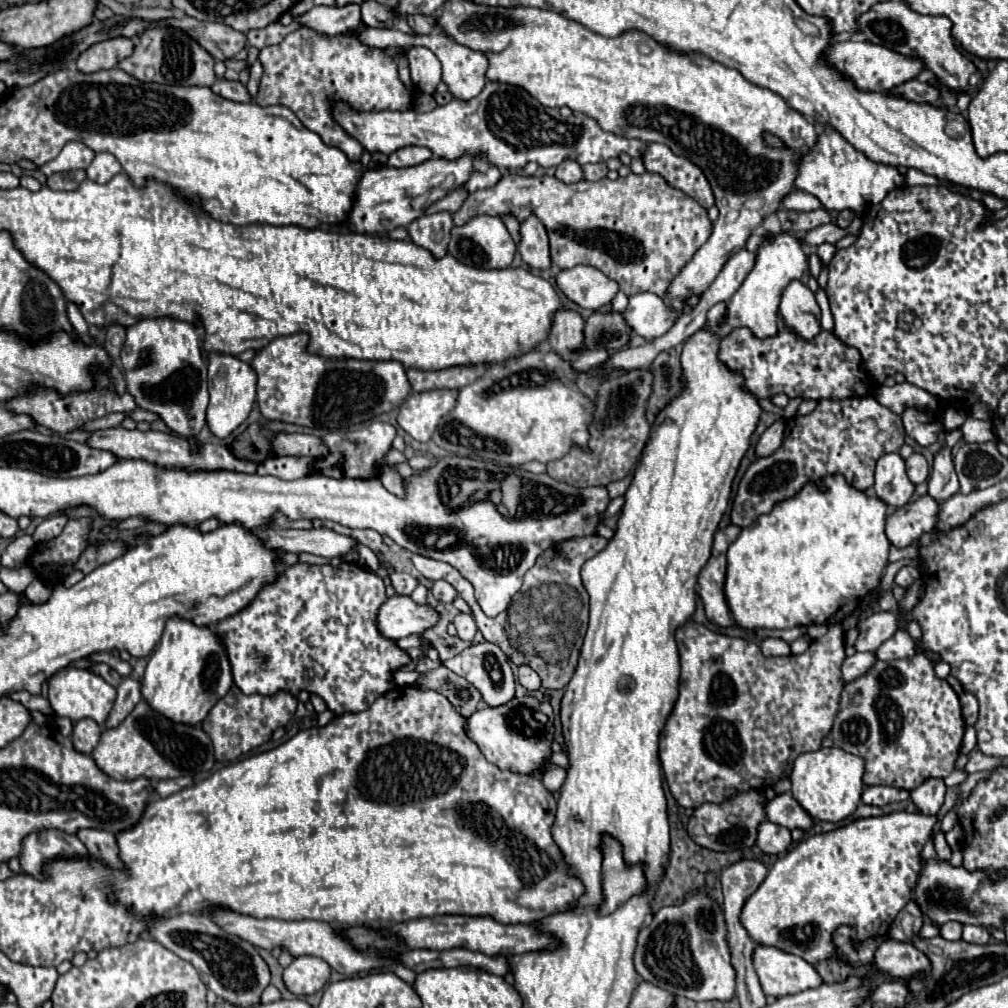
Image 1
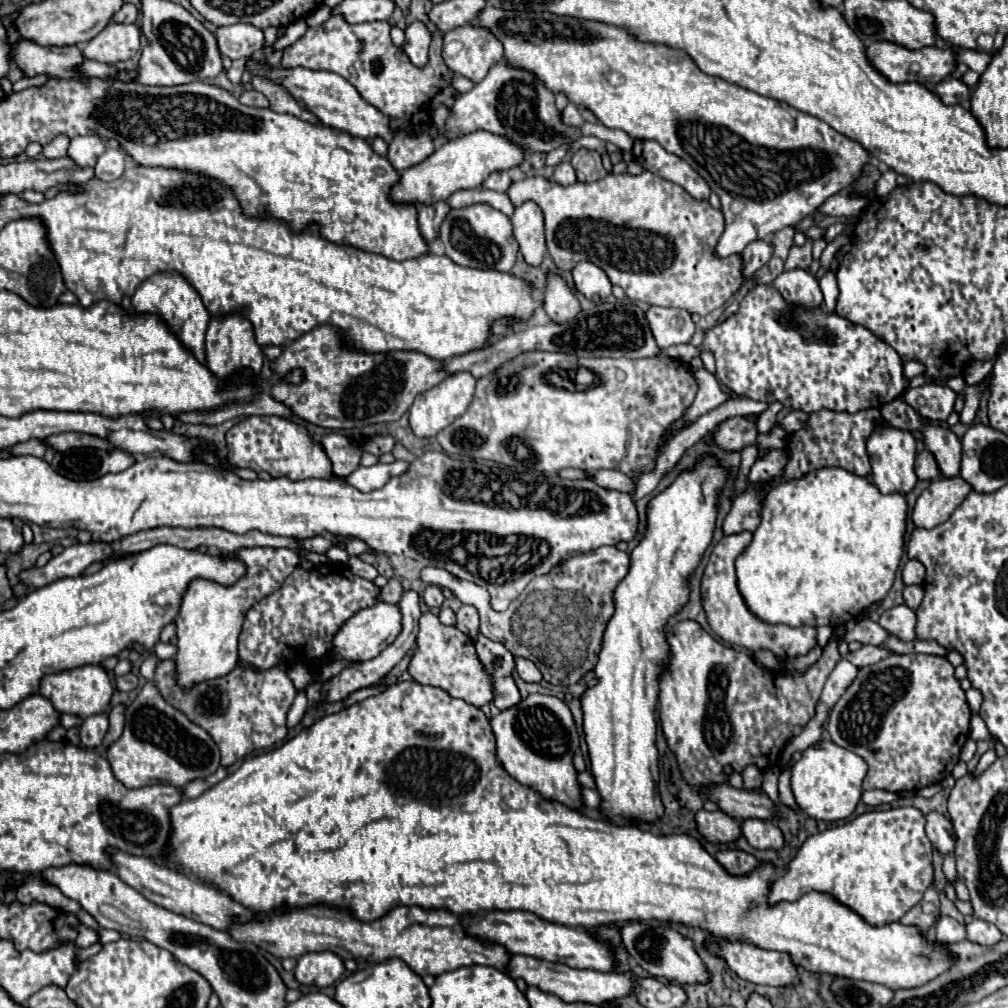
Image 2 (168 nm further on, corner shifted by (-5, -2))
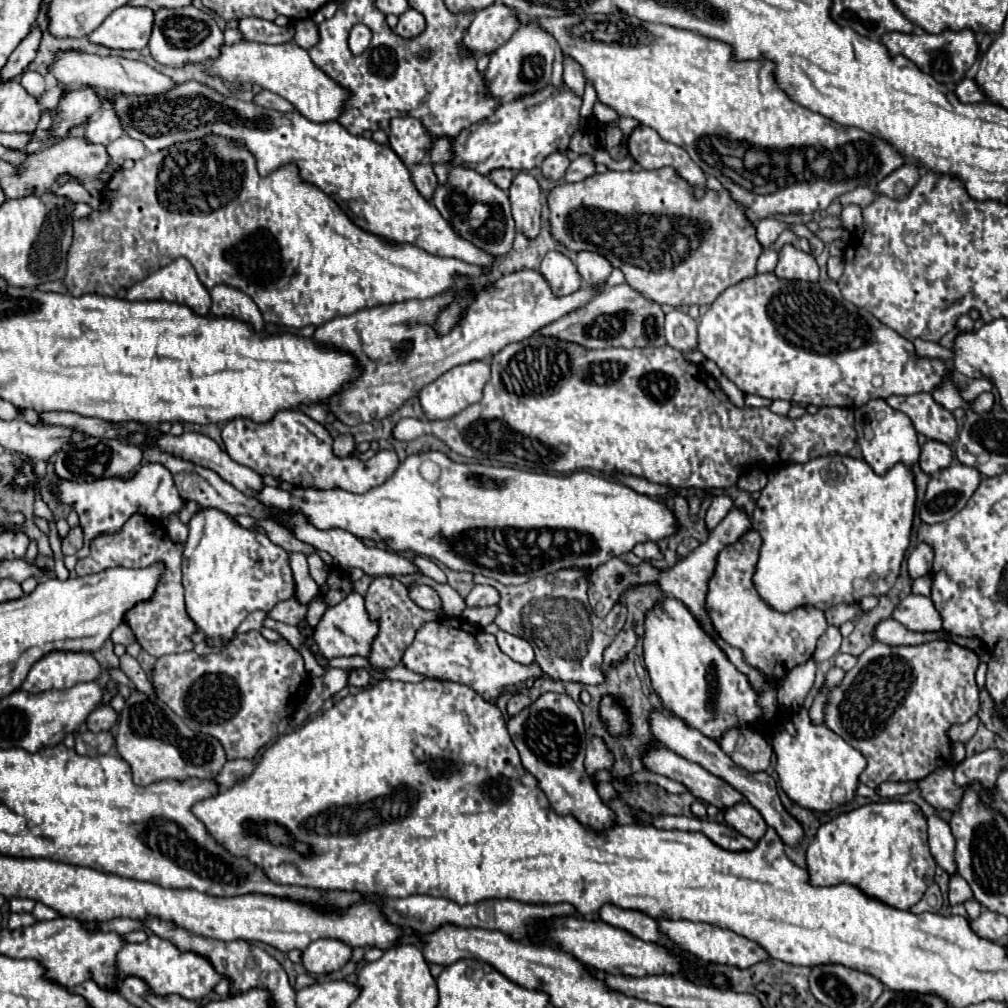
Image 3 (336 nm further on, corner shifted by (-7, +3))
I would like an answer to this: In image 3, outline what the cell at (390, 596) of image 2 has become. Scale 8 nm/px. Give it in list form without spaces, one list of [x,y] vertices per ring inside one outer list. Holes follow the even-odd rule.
[[[376,577],[370,583],[370,589],[366,593],[366,611],[372,621],[378,623],[378,635],[372,639],[368,661],[374,667],[396,667],[402,661],[402,655],[406,647],[412,643],[416,631],[424,627],[428,621],[434,621],[440,617],[440,611],[426,611],[416,607],[412,599],[408,599],[408,589],[394,577]]]

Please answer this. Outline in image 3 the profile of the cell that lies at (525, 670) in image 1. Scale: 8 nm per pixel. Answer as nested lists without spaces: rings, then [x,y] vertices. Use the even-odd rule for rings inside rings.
[[[498,631],[496,639],[498,639],[500,649],[510,659],[514,659],[518,663],[532,663],[534,661],[534,651],[532,651],[532,647],[526,639],[522,639],[518,635],[512,635],[512,633],[506,633],[506,631]]]

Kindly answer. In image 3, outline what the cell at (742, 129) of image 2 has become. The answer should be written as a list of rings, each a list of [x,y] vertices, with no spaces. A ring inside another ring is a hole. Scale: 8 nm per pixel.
[[[624,13],[564,15],[540,19],[538,23],[556,35],[564,55],[574,57],[582,65],[584,77],[592,81],[598,93],[598,101],[612,107],[620,117],[634,117],[658,131],[664,141],[686,149],[706,175],[716,177],[738,203],[746,205],[746,215],[752,223],[776,213],[814,213],[826,209],[846,191],[856,187],[874,189],[878,181],[904,165],[904,157],[882,137],[838,125],[794,103],[778,87],[772,61],[736,61],[732,47],[718,39],[670,25],[644,23]]]

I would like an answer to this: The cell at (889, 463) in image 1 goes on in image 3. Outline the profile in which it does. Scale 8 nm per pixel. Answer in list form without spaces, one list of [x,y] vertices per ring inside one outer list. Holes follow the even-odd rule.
[[[872,399],[872,401],[856,407],[854,417],[856,417],[854,427],[856,427],[856,433],[858,433],[858,445],[860,445],[862,457],[874,469],[876,475],[884,475],[890,467],[894,467],[900,461],[906,463],[908,467],[918,461],[920,445],[918,445],[918,439],[916,439],[916,429],[914,429],[908,415],[892,409],[884,399]],[[866,421],[868,421],[868,427],[872,429],[872,439],[864,437],[862,429],[864,429]]]

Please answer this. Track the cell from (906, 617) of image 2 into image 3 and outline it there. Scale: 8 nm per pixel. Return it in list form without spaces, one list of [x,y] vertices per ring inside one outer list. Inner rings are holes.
[[[908,595],[894,609],[894,619],[900,621],[910,631],[940,631],[942,617],[936,611],[930,597]]]

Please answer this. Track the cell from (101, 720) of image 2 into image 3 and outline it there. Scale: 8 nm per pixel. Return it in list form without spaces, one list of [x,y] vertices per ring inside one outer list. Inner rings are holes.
[[[104,705],[92,711],[86,725],[92,733],[100,733],[100,731],[110,731],[116,725],[116,721],[118,721],[118,713],[110,705]]]

